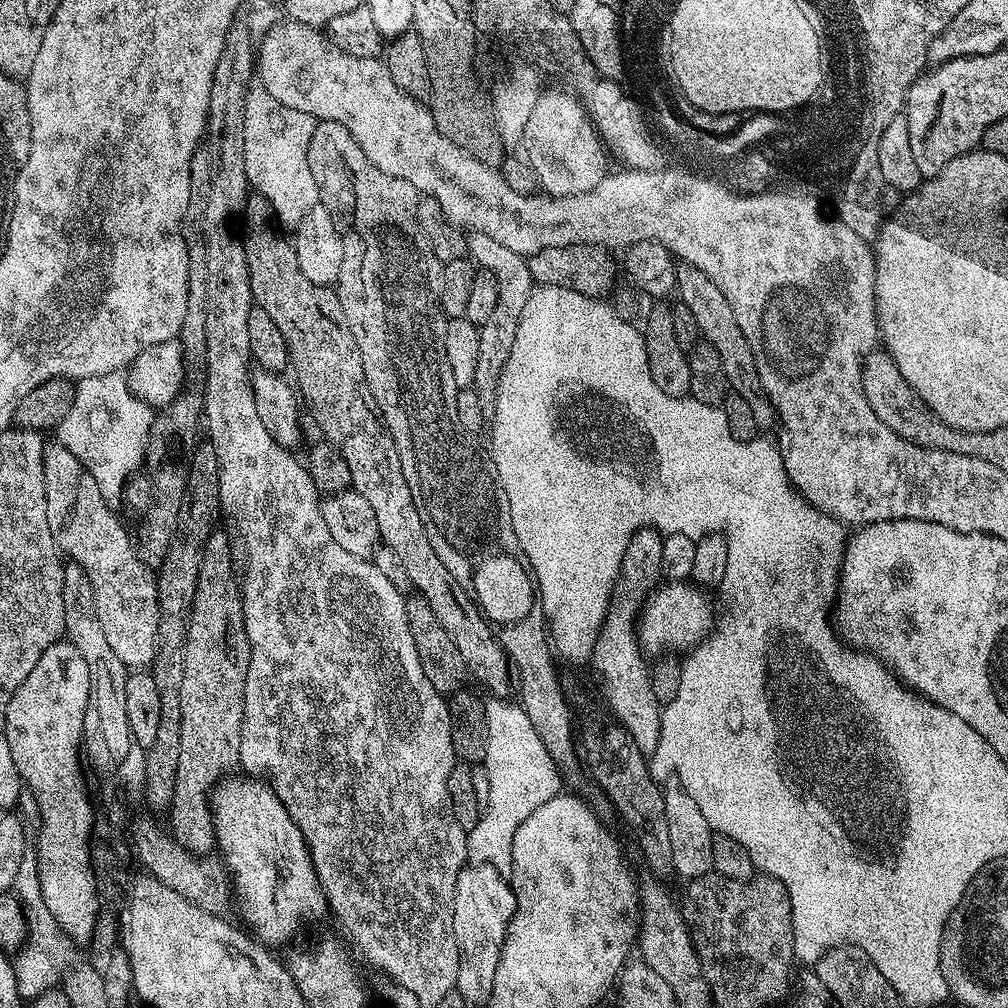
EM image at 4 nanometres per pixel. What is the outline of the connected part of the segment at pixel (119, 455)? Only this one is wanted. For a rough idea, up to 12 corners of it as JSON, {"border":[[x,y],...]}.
{"border":[[124,372],[75,381],[66,446],[115,505],[154,409]]}

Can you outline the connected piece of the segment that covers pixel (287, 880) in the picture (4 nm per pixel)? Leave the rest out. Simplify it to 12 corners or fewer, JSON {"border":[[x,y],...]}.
{"border":[[221,780],[216,848],[251,935],[284,944],[328,899],[272,785]]}

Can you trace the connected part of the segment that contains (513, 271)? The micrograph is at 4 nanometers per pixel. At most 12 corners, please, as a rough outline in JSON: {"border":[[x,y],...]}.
{"border":[[468,232],[468,256],[498,282],[479,325],[475,389],[495,393],[534,290],[525,257]]}

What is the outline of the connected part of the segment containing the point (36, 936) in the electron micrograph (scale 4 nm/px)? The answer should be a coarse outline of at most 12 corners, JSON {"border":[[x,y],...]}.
{"border":[[35,851],[14,892],[28,938],[14,956],[21,1001],[61,983],[74,944],[46,910]]}

